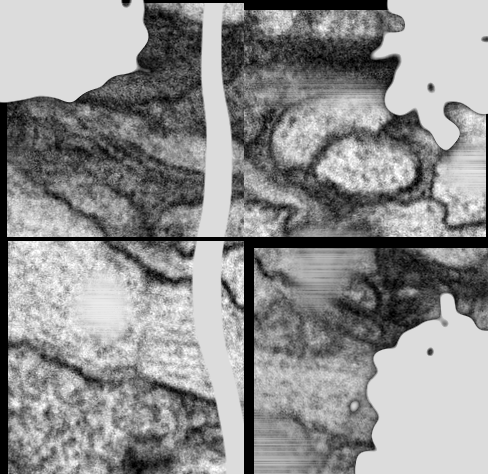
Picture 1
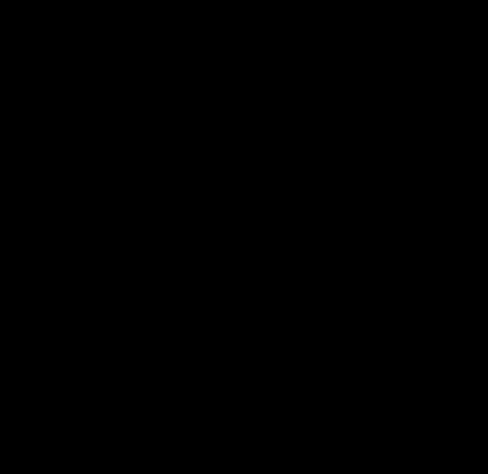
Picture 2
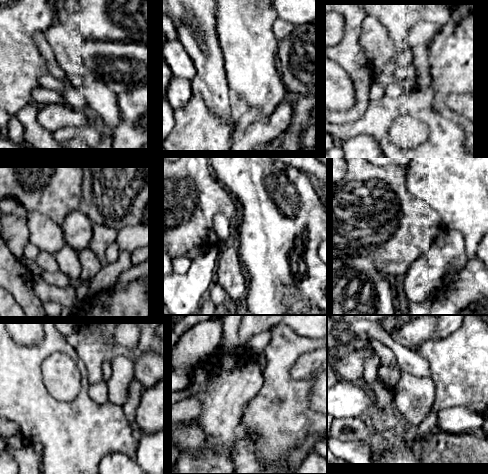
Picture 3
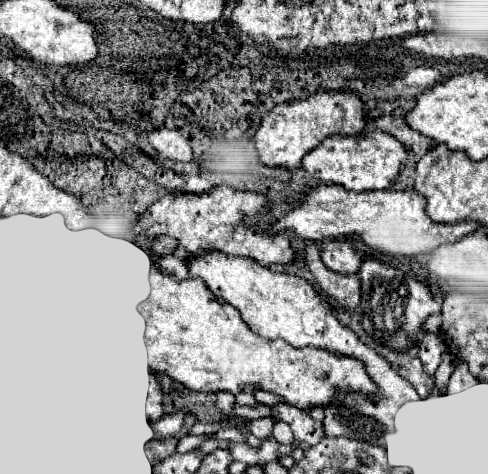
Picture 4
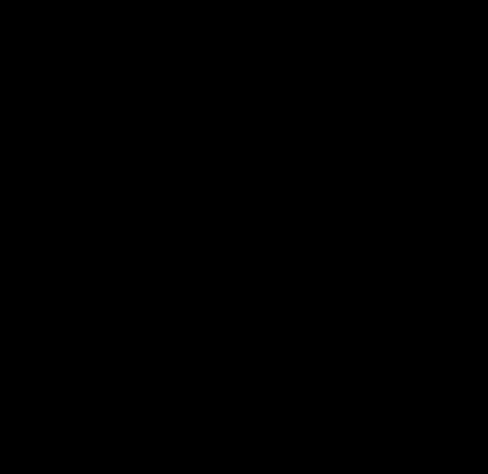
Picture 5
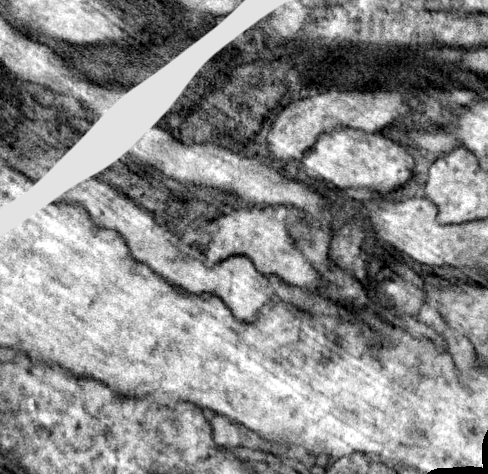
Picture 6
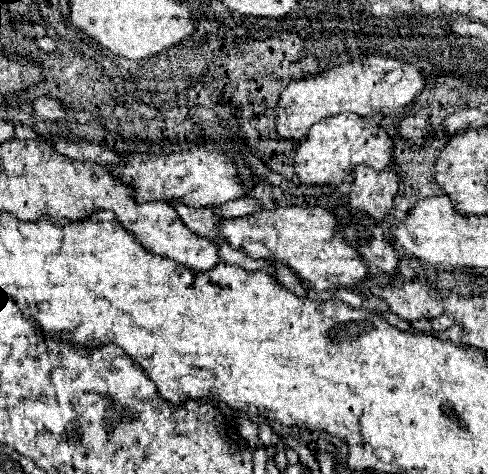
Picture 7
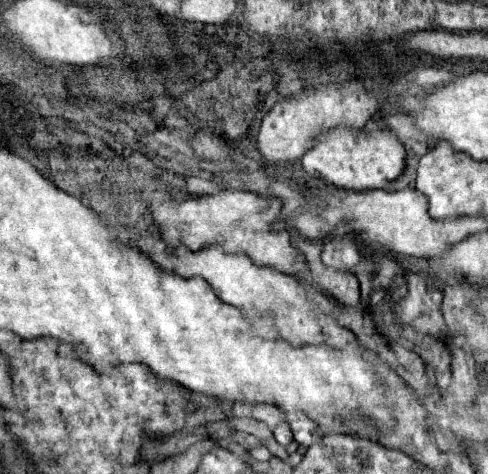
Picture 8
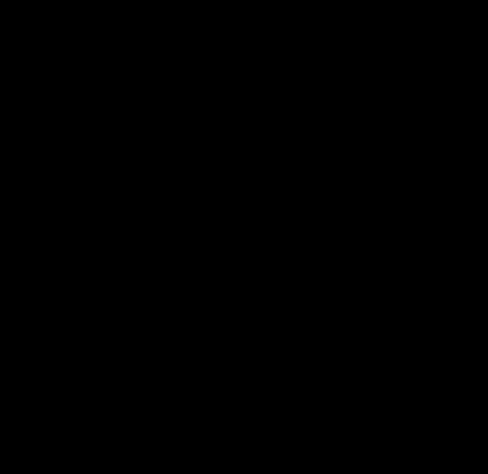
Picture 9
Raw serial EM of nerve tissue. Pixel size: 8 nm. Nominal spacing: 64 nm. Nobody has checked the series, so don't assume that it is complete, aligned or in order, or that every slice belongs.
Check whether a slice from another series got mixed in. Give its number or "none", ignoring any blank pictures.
3

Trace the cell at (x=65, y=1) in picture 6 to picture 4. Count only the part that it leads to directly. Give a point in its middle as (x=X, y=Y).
(x=52, y=36)

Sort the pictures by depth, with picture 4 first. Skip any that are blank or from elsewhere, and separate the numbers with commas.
4, 8, 1, 6, 7

